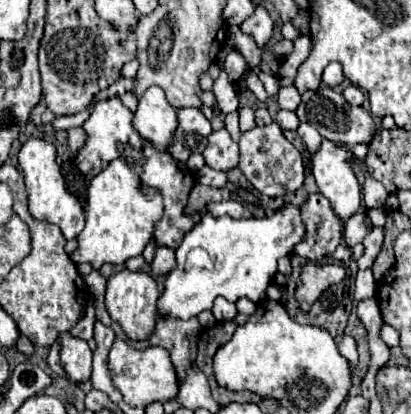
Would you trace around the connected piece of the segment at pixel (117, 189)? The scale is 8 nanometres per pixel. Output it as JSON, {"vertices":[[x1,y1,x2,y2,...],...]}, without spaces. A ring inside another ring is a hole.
{"vertices":[[114,159,98,175,92,177,86,193,86,227,78,235,78,249,72,253,74,263,90,263,100,269,104,263,122,265,130,257,142,255,150,243,154,225,162,217,162,199,158,191,144,193,140,175,122,159]]}

